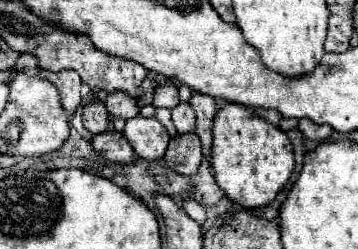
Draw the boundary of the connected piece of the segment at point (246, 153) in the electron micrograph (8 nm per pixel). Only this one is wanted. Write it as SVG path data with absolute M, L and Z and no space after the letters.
M225 104L213 118L211 168L221 190L243 208L269 204L285 186L293 172L295 160L287 134L265 122L243 104Z

